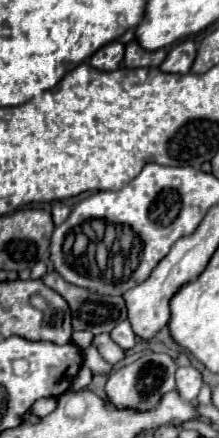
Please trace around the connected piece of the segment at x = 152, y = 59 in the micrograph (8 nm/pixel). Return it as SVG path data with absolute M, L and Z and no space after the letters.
M136 40L126 44L126 56L124 56L124 66L126 68L159 67L167 56L165 49L154 52L144 50Z

